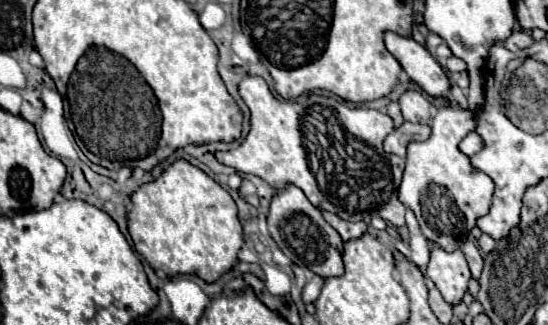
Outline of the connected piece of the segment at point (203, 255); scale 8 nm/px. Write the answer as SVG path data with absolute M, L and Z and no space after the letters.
M174 160L156 180L138 186L130 196L132 208L128 210L128 232L134 242L136 252L154 268L168 276L194 274L206 282L218 280L236 264L236 252L244 244L242 226L236 216L236 204L232 196L214 182L200 168L192 166L188 160Z

